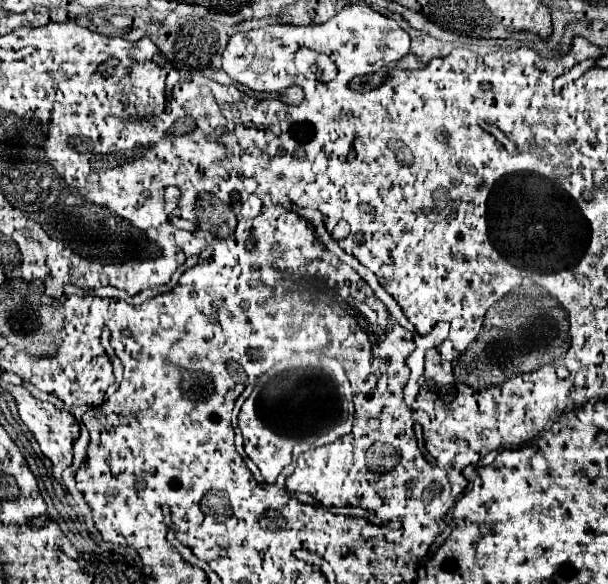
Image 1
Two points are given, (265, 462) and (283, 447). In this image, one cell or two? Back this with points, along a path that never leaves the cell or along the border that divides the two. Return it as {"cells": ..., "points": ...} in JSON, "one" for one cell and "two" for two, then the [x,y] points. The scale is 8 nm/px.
{"cells":"one","points":[[271,462]]}

